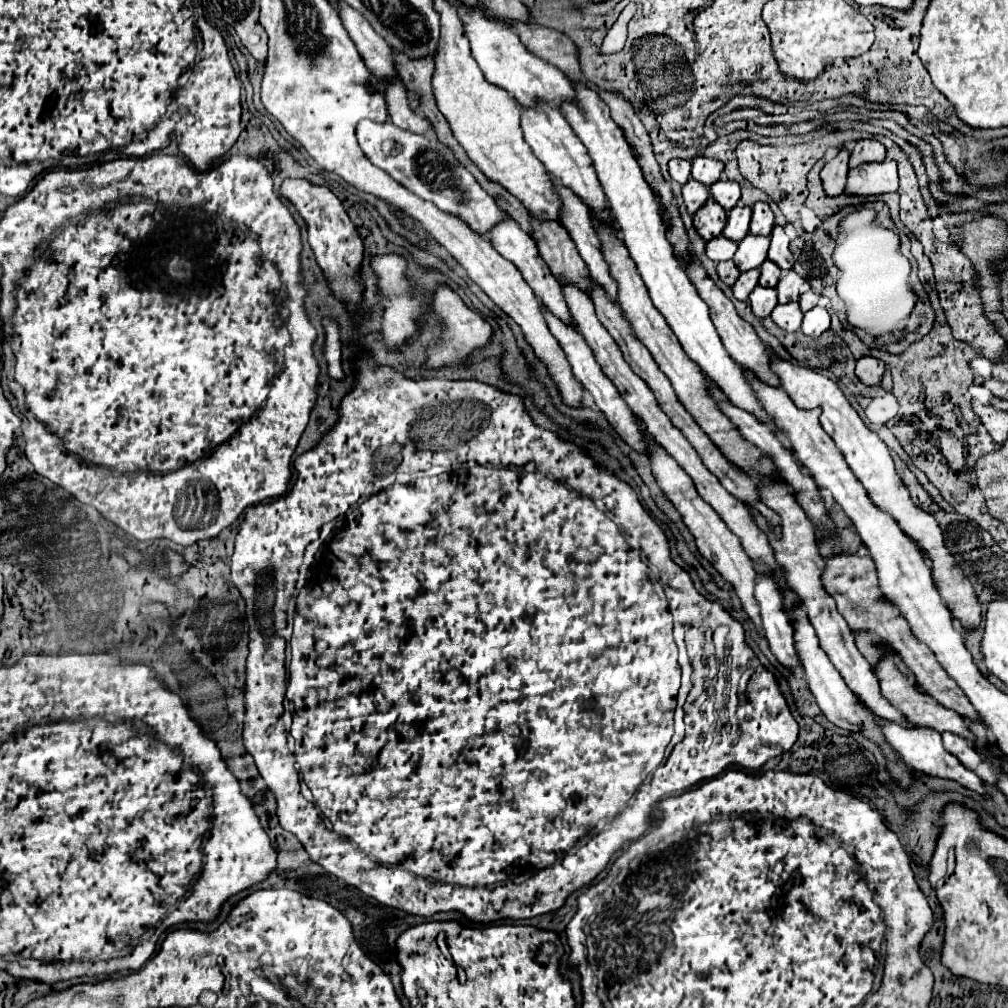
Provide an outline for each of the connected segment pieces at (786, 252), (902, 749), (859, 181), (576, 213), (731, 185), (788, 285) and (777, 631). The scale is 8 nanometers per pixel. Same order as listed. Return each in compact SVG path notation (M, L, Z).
M774 226L772 230L772 244L770 244L770 250L768 250L768 258L780 266L782 270L790 270L794 266L794 256L790 252L790 238L784 234L784 228L782 226Z
M878 718L878 724L880 724L882 732L886 734L888 742L894 746L894 750L898 750L900 758L902 758L910 768L914 768L916 772L926 774L926 776L936 776L936 778L954 780L954 782L958 782L960 786L964 786L964 788L968 788L968 790L972 790L972 792L988 798L988 792L986 792L982 780L980 780L972 770L964 768L950 752L944 750L944 746L942 746L942 736L940 736L936 730L932 730L932 728L920 728L920 726L916 726L916 728L904 728L904 726L900 726L900 724L896 724L896 722L890 722L890 720L884 720L884 718Z
M884 160L880 164L862 164L862 168L850 170L844 194L848 194L848 196L878 196L878 194L888 194L888 192L896 192L896 190L898 190L896 162Z
M556 182L556 188L562 196L562 224L564 224L564 228L570 232L582 260L590 268L592 278L606 290L610 300L614 304L618 304L618 284L610 276L610 268L602 256L602 244L598 240L594 222L590 220L588 208L584 204L580 204L580 200L568 188L560 188L558 182Z
M718 180L716 184L710 186L714 192L714 200L724 208L724 210L732 210L738 200L740 200L740 184L738 182L730 182L726 180L726 188L724 188L724 180Z
M790 270L784 278L780 278L776 290L778 290L778 304L796 302L800 296L800 286L804 284L804 278L800 278L794 270Z
M760 576L760 582L756 584L756 600L760 602L764 636L776 660L792 672L802 668L798 650L794 648L794 630L782 610L782 596L770 576Z

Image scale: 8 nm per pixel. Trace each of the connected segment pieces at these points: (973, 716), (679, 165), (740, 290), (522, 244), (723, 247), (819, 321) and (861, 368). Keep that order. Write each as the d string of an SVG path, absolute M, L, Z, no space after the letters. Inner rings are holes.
M836 554L826 558L826 568L822 572L822 586L836 600L838 612L844 616L852 632L874 632L882 636L900 654L904 664L914 672L918 684L922 684L922 688L932 698L936 698L942 706L958 712L960 716L970 716L970 720L982 720L974 710L974 706L970 704L968 696L962 692L962 688L958 688L958 684L954 684L948 672L938 664L934 652L930 652L926 644L920 644L920 640L916 640L910 624L906 624L906 618L898 612L898 608L894 608L894 604L890 604L890 600L886 600L886 596L882 596L882 590L878 588L876 566L870 556L862 558L854 554Z
M670 160L668 162L668 168L670 168L670 176L680 182L680 184L686 184L690 180L690 162L688 160Z
M748 270L748 272L740 274L740 278L736 280L736 284L732 286L734 298L746 302L748 296L750 296L750 292L752 292L752 290L756 288L756 284L758 284L758 276L760 276L758 270Z
M506 218L504 222L498 222L496 226L492 226L492 230L490 230L490 242L492 242L492 246L494 246L506 260L510 260L510 262L520 270L520 274L524 276L524 280L528 282L528 286L534 290L534 294L542 300L542 304L544 304L556 318L560 318L560 320L566 322L566 324L574 324L574 320L572 320L572 316L570 316L570 310L568 310L568 306L566 306L566 300L564 300L564 296L562 296L562 286L560 286L560 282L558 282L554 276L550 276L550 268L546 268L546 262L542 260L542 256L540 256L540 252L538 252L538 248L536 248L536 242L534 242L512 218Z
M718 236L718 238L712 238L708 244L706 244L706 254L710 260L714 262L722 262L722 260L730 260L736 252L738 244L724 238L724 236Z
M816 306L812 310L808 310L804 314L804 322L802 322L802 334L806 336L820 336L822 332L826 332L830 328L830 314L826 308Z
M872 356L860 358L856 364L856 376L866 386L878 386L882 382L882 376L884 376L884 362L880 362Z

